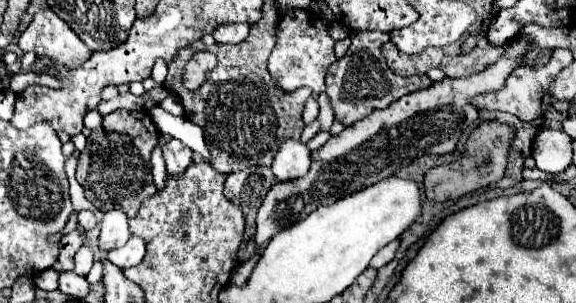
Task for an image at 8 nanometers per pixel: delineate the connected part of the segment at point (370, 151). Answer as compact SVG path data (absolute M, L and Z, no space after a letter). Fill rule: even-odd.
M519 36L517 40L513 40L513 44L507 46L505 56L497 60L497 64L491 64L485 72L467 78L445 78L443 82L433 82L429 88L403 96L401 100L395 100L389 108L371 112L363 120L345 126L341 134L331 136L319 150L311 154L311 168L307 176L297 180L277 182L269 190L269 196L263 200L257 212L257 234L255 234L257 250L247 262L235 268L231 282L235 286L245 286L253 268L261 258L259 248L265 242L269 242L271 236L277 234L279 230L285 230L307 218L317 206L331 204L377 180L389 178L397 174L403 166L409 166L413 160L421 158L423 154L453 152L463 132L479 118L479 112L471 108L469 100L477 94L501 90L507 76L517 68L517 64L521 62L527 50L529 50L529 40Z

